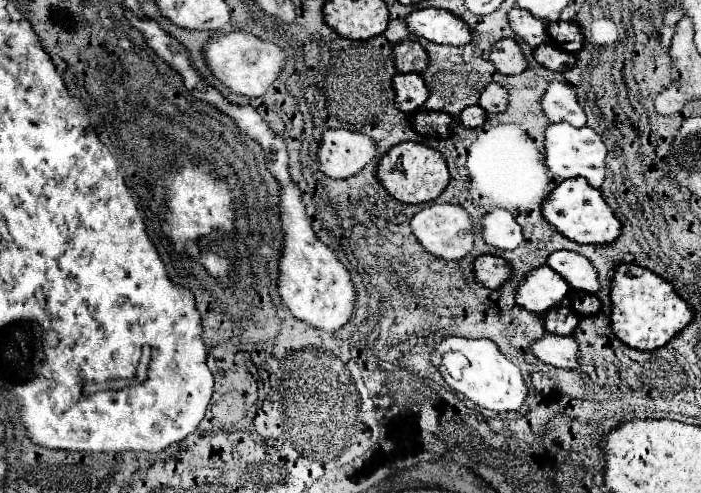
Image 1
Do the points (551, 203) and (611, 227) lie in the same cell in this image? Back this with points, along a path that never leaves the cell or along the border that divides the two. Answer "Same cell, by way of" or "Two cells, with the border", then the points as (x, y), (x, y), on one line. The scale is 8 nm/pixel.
Same cell, by way of (568, 208), (583, 215), (601, 224), (611, 222)

